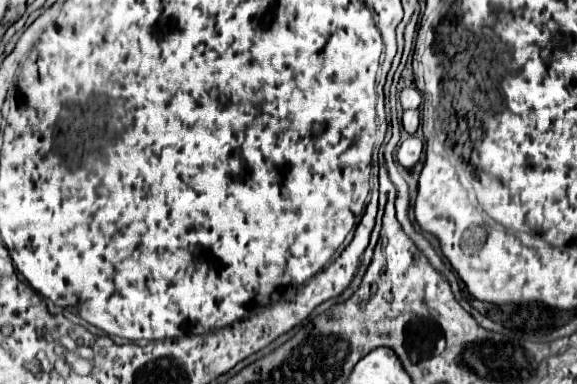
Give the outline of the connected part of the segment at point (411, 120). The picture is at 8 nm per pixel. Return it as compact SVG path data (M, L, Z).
M405 110L403 118L401 118L401 124L409 134L415 134L417 126L419 126L419 110Z

